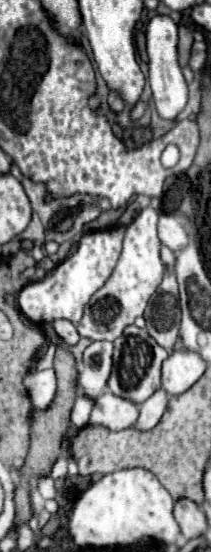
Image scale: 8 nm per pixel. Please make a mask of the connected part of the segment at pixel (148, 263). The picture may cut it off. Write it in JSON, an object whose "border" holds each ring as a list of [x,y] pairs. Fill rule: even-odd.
{"border":[[[146,207],[128,225],[114,273],[104,283],[104,287],[100,287],[92,295],[90,303],[86,305],[84,317],[78,323],[78,333],[82,337],[90,337],[92,341],[114,341],[122,335],[122,331],[128,325],[136,321],[136,317],[144,313],[146,303],[152,297],[152,293],[158,289],[164,273],[164,265],[160,261],[160,239],[156,235],[156,223],[158,223],[158,211]]]}

